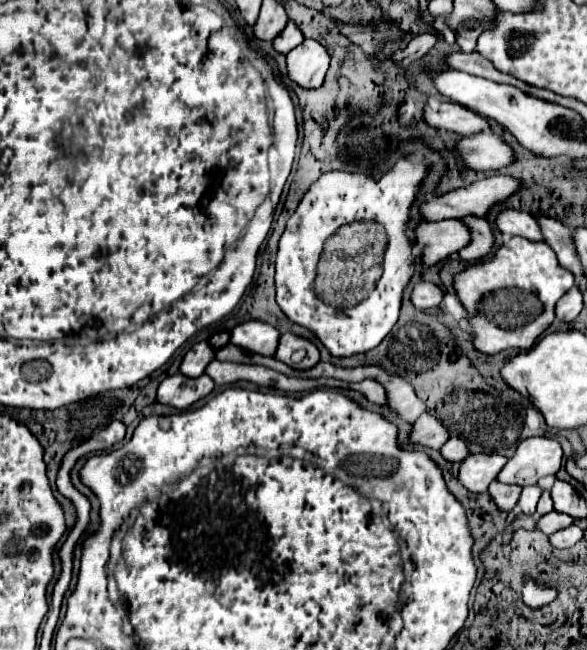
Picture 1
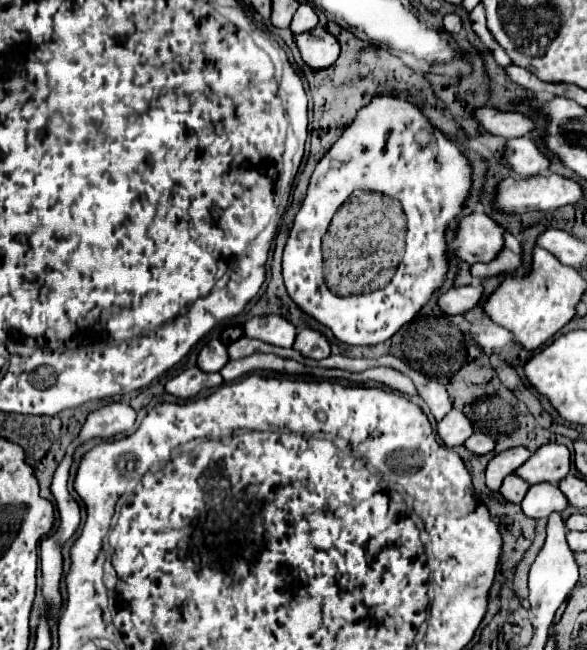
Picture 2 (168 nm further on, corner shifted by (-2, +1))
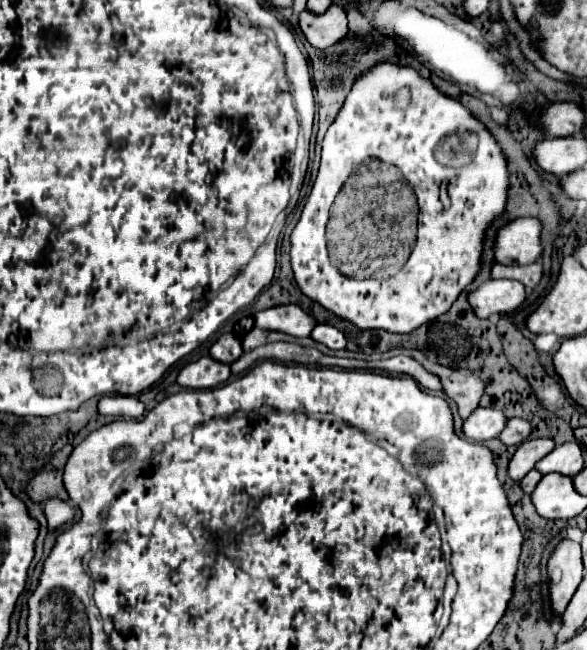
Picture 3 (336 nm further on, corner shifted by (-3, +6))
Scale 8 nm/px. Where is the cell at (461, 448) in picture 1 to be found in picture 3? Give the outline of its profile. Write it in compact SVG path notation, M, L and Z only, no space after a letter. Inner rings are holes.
M508 419L508 427L502 431L500 439L506 445L520 445L532 433L532 425L526 419Z

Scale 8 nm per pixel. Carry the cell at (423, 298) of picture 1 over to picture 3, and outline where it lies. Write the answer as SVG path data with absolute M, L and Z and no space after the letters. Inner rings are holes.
M488 281L486 285L474 289L468 295L468 301L474 313L480 319L488 319L492 315L508 315L526 303L526 287L516 281Z

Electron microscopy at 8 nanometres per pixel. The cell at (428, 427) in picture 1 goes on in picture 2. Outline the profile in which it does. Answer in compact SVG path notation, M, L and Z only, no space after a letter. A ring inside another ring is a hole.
M457 410L447 412L439 422L437 422L437 434L445 442L445 446L461 446L463 440L471 436L471 424L463 414L457 414Z

